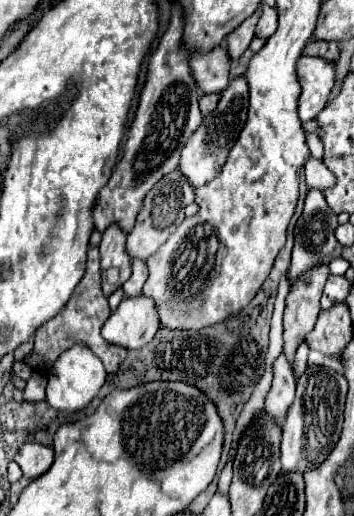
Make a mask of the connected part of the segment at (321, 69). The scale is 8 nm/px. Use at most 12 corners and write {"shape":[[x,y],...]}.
{"shape":[[299,58],[299,120],[327,104],[335,64]]}

